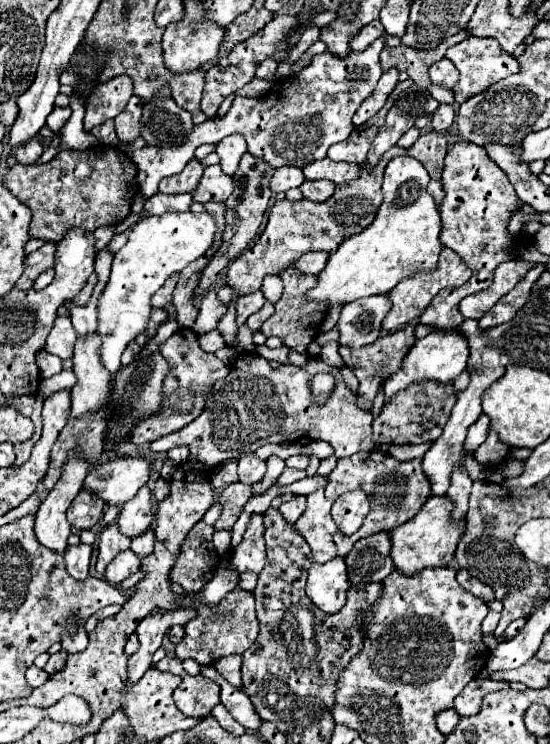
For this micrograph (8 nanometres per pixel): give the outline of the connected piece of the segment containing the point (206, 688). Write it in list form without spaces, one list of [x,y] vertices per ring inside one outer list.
[[[186,675],[174,691],[174,703],[188,717],[206,717],[220,703],[220,687],[202,675]]]

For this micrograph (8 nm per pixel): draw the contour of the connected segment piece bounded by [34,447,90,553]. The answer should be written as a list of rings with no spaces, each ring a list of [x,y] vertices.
[[[78,447],[72,449],[72,451],[68,453],[68,459],[66,459],[64,467],[62,467],[60,481],[54,485],[54,489],[52,489],[52,491],[48,493],[48,497],[42,501],[40,511],[36,513],[36,527],[34,527],[34,531],[36,531],[36,539],[38,539],[44,547],[48,547],[48,549],[52,549],[52,551],[58,551],[58,553],[62,553],[62,551],[68,547],[66,539],[68,539],[68,535],[70,535],[70,523],[66,521],[66,509],[70,507],[70,503],[74,501],[74,497],[80,493],[82,481],[84,481],[84,477],[86,477],[88,471],[90,471],[88,459],[82,455],[82,451],[80,451]]]

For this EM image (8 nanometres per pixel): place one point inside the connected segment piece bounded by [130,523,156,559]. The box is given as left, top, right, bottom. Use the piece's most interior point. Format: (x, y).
(142, 545)

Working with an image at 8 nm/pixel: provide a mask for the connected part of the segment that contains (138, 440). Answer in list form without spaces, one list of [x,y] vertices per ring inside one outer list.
[[[180,329],[178,333],[174,333],[160,347],[160,351],[172,363],[172,373],[164,379],[164,405],[158,415],[146,417],[136,425],[136,429],[132,431],[132,443],[136,443],[136,445],[156,441],[156,439],[160,439],[168,433],[180,431],[180,429],[184,429],[184,425],[192,423],[202,413],[206,395],[210,393],[214,381],[226,377],[226,373],[228,373],[226,363],[222,363],[216,355],[206,353],[198,345],[198,335],[192,329]]]

